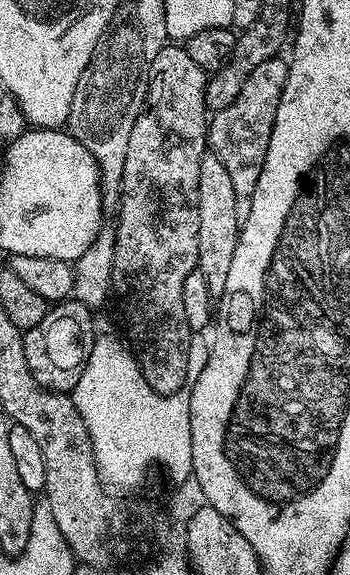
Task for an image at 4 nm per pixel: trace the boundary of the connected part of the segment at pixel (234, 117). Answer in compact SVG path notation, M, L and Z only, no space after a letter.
M275 58L268 62L260 62L260 66L256 66L256 70L248 74L248 82L244 82L236 102L232 102L232 106L224 106L224 110L209 117L209 147L213 155L218 156L220 162L224 162L228 174L232 177L232 186L236 190L239 202L249 201L251 194L256 190L256 182L260 182L260 170L268 154L268 142L272 138L276 110L280 106L280 96L289 73L290 69L285 59Z

